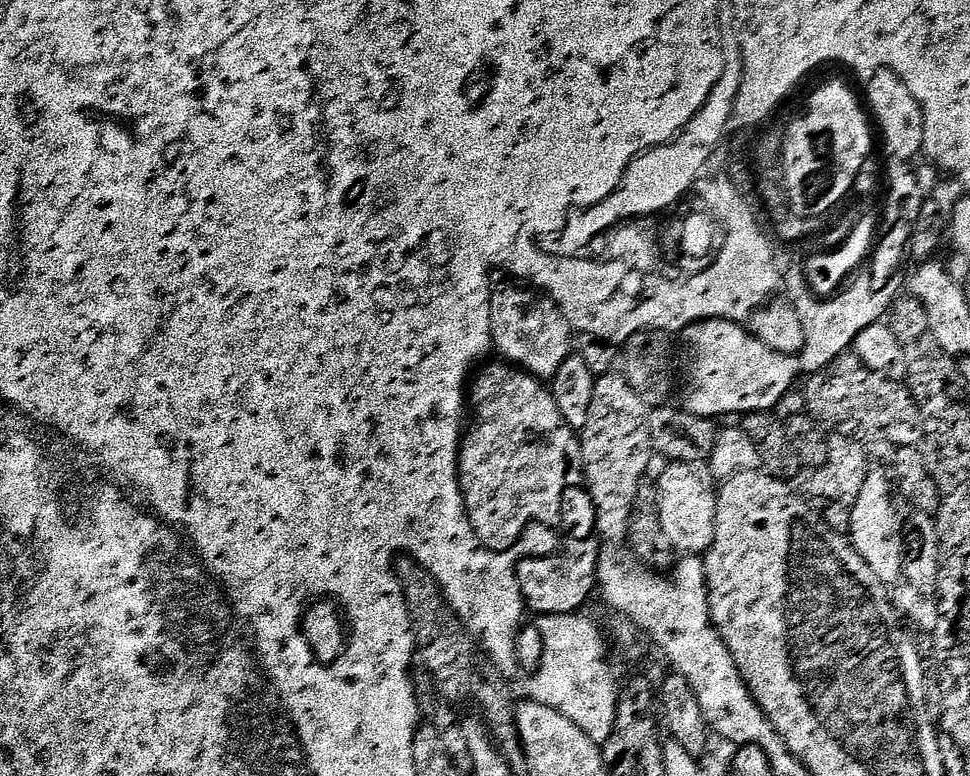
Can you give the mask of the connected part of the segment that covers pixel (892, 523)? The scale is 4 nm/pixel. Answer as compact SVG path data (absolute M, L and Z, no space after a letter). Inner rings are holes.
M869 467L863 475L860 492L852 502L854 506L850 514L850 534L848 533L852 547L887 588L892 588L897 581L901 581L903 568L902 526L892 502L892 492L894 496L894 482L889 471Z

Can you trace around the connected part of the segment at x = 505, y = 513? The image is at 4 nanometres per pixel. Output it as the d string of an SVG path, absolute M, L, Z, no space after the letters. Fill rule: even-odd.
M485 363L479 369L481 372L477 376L475 373L474 379L470 384L470 412L471 415L473 412L476 417L473 420L471 417L470 427L462 436L460 445L460 489L464 495L464 508L468 511L468 520L472 524L474 534L480 539L481 544L490 549L491 552L504 552L507 544L512 544L512 540L516 540L516 532L520 532L520 528L524 528L524 524L528 524L528 516L532 516L532 512L576 512L576 536L588 536L588 520L594 520L592 514L596 511L596 507L584 479L581 437L567 424L552 392L547 387L543 388L540 385L543 383L537 377L533 376L531 372L526 372L519 367L513 366L511 363L503 363Z

